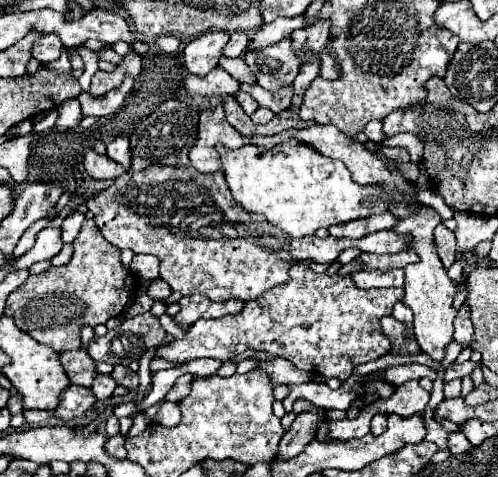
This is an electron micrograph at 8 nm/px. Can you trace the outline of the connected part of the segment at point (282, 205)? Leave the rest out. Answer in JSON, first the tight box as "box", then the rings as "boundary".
{"box":[217,142,391,238],"boundary":[[[287,142],[273,150],[251,144],[241,146],[239,150],[217,146],[217,152],[221,154],[223,172],[233,198],[243,204],[247,212],[263,214],[271,224],[283,228],[289,238],[311,236],[319,228],[345,224],[349,220],[389,210],[391,194],[385,192],[381,184],[355,184],[349,178],[345,164],[319,158],[311,146],[301,146],[297,142]]]}

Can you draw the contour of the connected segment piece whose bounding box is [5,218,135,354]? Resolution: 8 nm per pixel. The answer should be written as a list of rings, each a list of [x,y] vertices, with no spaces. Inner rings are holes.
[[[91,218],[83,222],[73,246],[75,254],[67,266],[29,276],[25,284],[9,294],[5,306],[5,316],[11,316],[25,334],[59,354],[81,346],[79,332],[83,326],[107,324],[109,318],[117,318],[135,290],[131,272],[121,264],[121,250],[105,242]]]

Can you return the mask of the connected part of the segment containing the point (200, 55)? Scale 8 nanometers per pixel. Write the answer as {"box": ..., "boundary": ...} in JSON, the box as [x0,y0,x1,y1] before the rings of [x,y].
{"box":[185,32,229,74],"boundary":[[[209,32],[197,36],[185,46],[185,66],[191,74],[207,74],[223,56],[223,48],[229,42],[227,32]]]}

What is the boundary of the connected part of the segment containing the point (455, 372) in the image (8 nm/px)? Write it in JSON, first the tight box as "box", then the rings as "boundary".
{"box":[444,360,481,383],"boundary":[[[469,360],[462,364],[457,364],[456,362],[451,363],[445,370],[444,373],[444,383],[447,383],[455,378],[463,378],[464,376],[471,375],[474,369],[481,365],[481,363],[474,363]]]}

